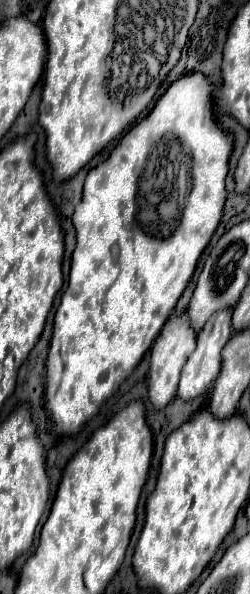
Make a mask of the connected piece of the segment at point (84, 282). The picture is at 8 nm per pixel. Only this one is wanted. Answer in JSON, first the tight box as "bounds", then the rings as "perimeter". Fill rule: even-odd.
{"bounds":[45,72,233,436],"perimeter":[[[193,72],[193,74],[183,74],[179,76],[167,90],[165,94],[157,100],[155,108],[149,112],[147,118],[143,118],[137,126],[133,126],[119,142],[119,146],[111,152],[111,156],[107,158],[107,162],[101,162],[99,166],[95,166],[93,170],[89,170],[87,180],[85,180],[85,188],[83,188],[83,200],[81,204],[75,208],[73,214],[73,224],[77,228],[77,246],[73,252],[73,260],[71,260],[71,274],[69,274],[69,286],[65,290],[65,294],[61,296],[61,304],[55,312],[55,326],[53,326],[53,338],[51,338],[51,348],[49,348],[49,356],[47,356],[47,364],[45,364],[45,398],[47,398],[47,408],[51,414],[51,422],[55,432],[59,434],[69,434],[75,436],[81,426],[85,424],[85,420],[89,420],[91,416],[95,416],[99,412],[99,406],[119,388],[119,384],[137,368],[137,364],[141,362],[141,358],[145,356],[145,352],[151,348],[153,340],[157,338],[159,330],[163,328],[165,320],[169,318],[169,314],[173,312],[179,296],[183,294],[183,290],[187,288],[197,260],[203,254],[205,246],[209,244],[213,232],[219,226],[219,220],[223,216],[223,206],[227,200],[227,188],[225,188],[225,178],[227,178],[227,164],[229,164],[229,154],[233,150],[233,134],[227,132],[213,116],[213,82],[203,76],[201,72]]]}

